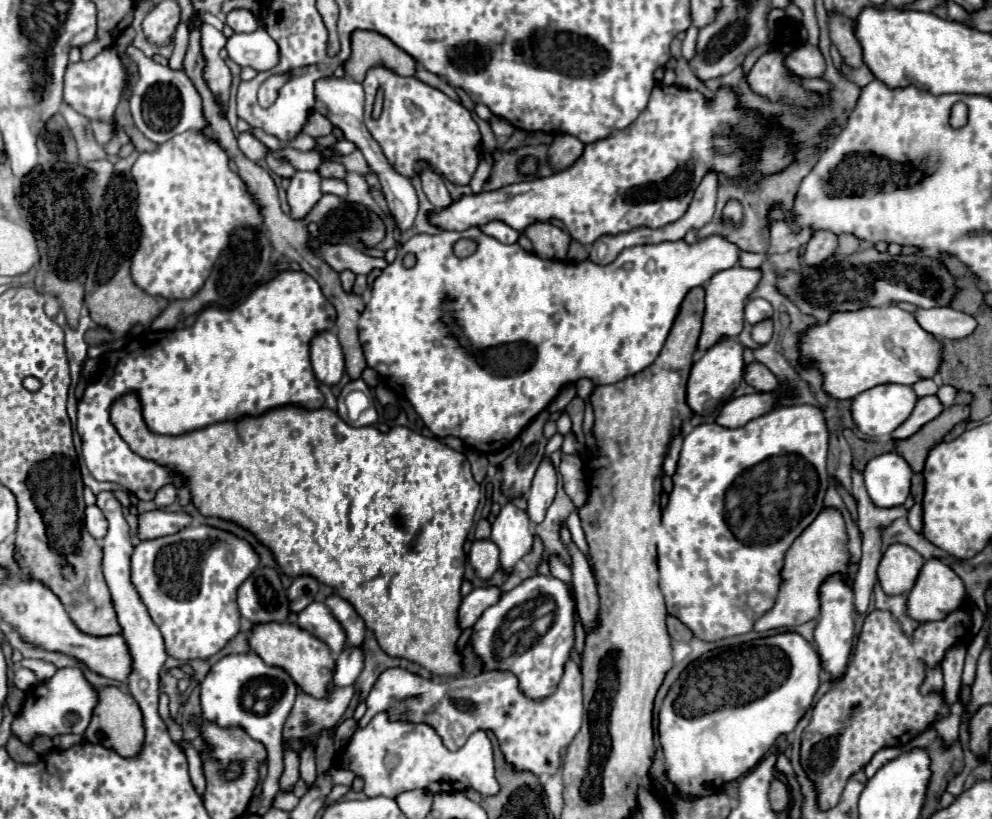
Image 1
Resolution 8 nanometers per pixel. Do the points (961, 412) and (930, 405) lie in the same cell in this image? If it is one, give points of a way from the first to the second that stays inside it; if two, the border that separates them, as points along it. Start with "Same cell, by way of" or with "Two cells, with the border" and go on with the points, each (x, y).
Two cells, with the border (894, 440), (904, 440), (911, 437), (926, 423), (936, 419), (945, 408)

